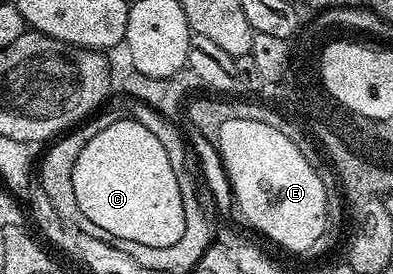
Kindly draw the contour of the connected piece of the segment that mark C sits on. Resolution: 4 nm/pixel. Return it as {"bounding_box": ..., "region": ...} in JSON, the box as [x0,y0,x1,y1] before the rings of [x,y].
{"bounding_box":[73,117,185,247],"region":[[[134,117],[119,119],[108,127],[100,126],[99,132],[85,145],[73,165],[73,190],[79,210],[113,238],[125,238],[152,247],[171,246],[181,240],[185,230],[185,212],[182,208],[185,187],[180,173],[173,170],[161,142]]]}

